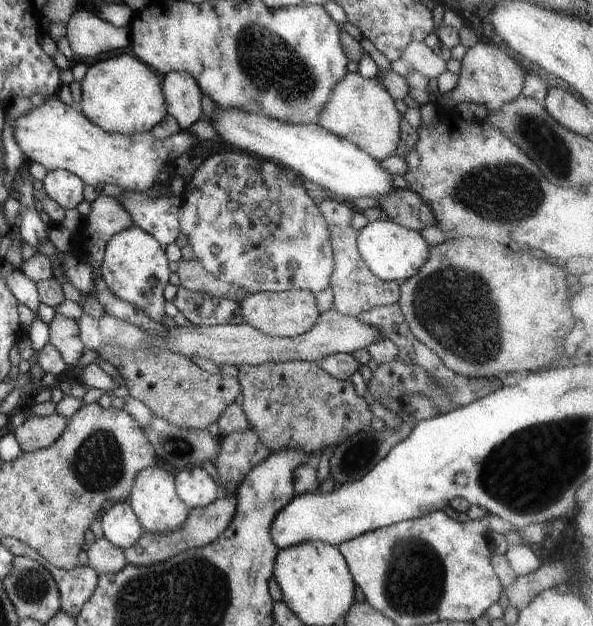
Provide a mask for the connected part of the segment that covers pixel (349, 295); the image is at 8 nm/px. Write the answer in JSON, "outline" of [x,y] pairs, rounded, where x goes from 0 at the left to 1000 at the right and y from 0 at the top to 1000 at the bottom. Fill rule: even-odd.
{"outline":[[[555,313],[536,327],[536,334],[550,353],[555,367],[556,398],[560,398],[563,430],[555,442],[555,457],[560,462],[562,495],[583,505],[607,503],[627,490],[654,486],[668,486],[673,473],[671,450],[649,450],[637,446],[617,420],[610,417],[610,409],[600,395],[600,375],[604,367],[590,361],[590,347],[599,339],[599,332],[590,323]]]}

